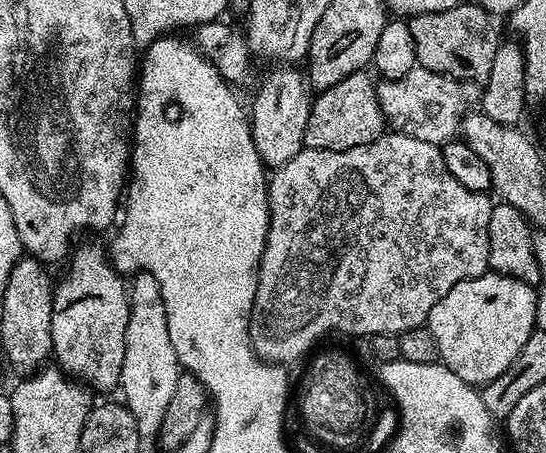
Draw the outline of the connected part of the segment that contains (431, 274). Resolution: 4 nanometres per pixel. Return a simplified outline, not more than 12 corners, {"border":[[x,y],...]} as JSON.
{"border":[[386,132],[276,167],[249,338],[402,334],[495,205]]}

